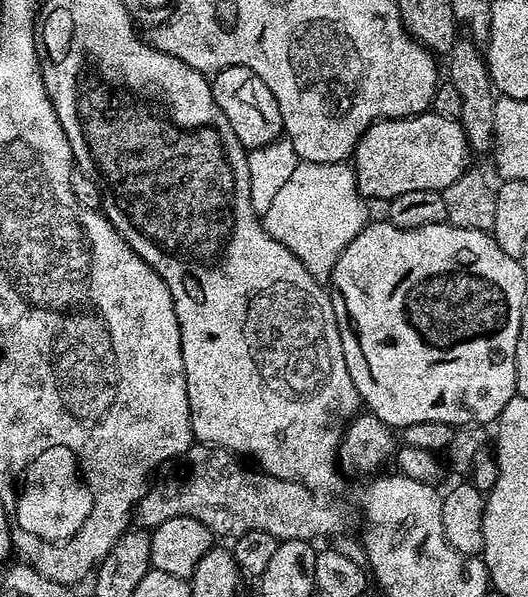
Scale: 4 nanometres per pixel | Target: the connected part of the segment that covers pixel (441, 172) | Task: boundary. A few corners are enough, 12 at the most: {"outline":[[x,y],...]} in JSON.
{"outline":[[458,118],[381,119],[353,152],[368,201],[444,191],[473,152]]}

